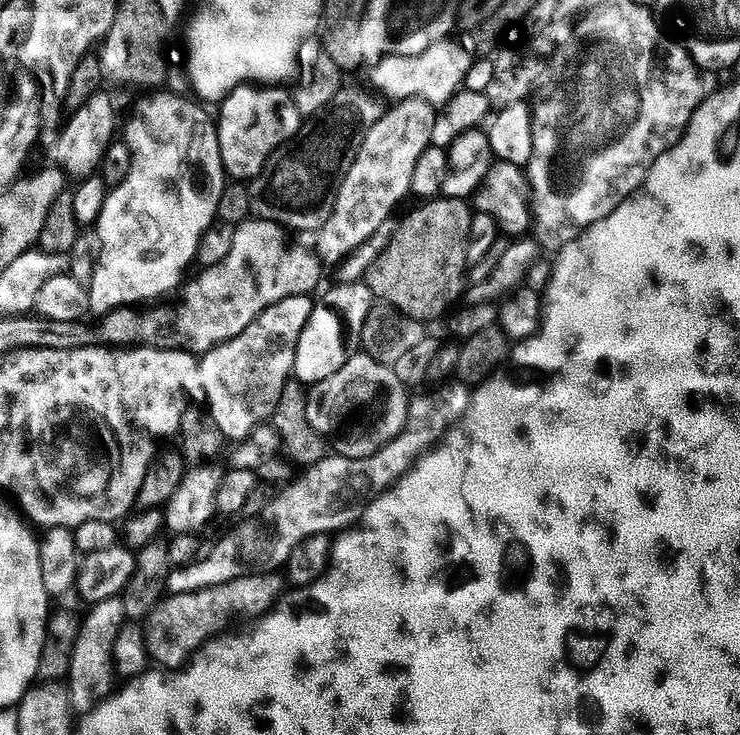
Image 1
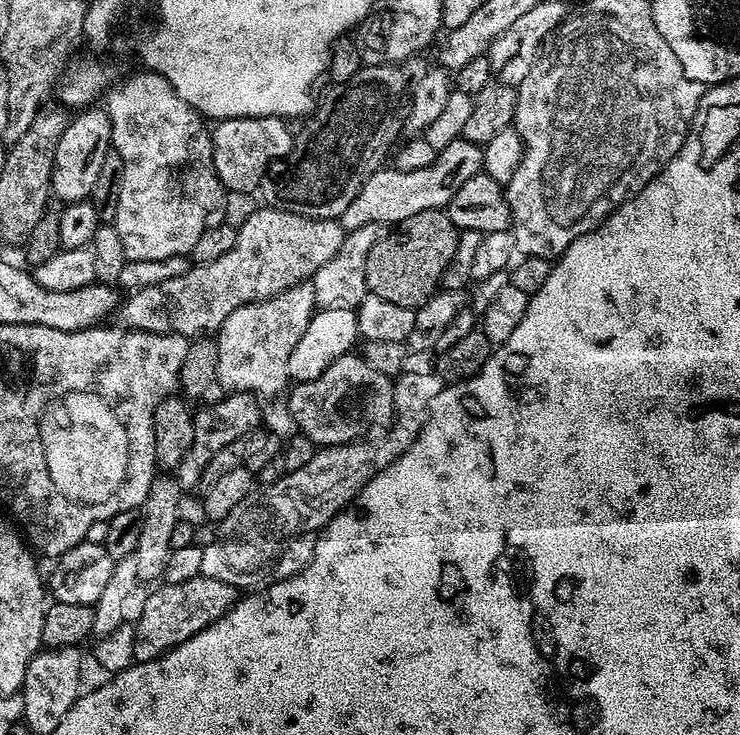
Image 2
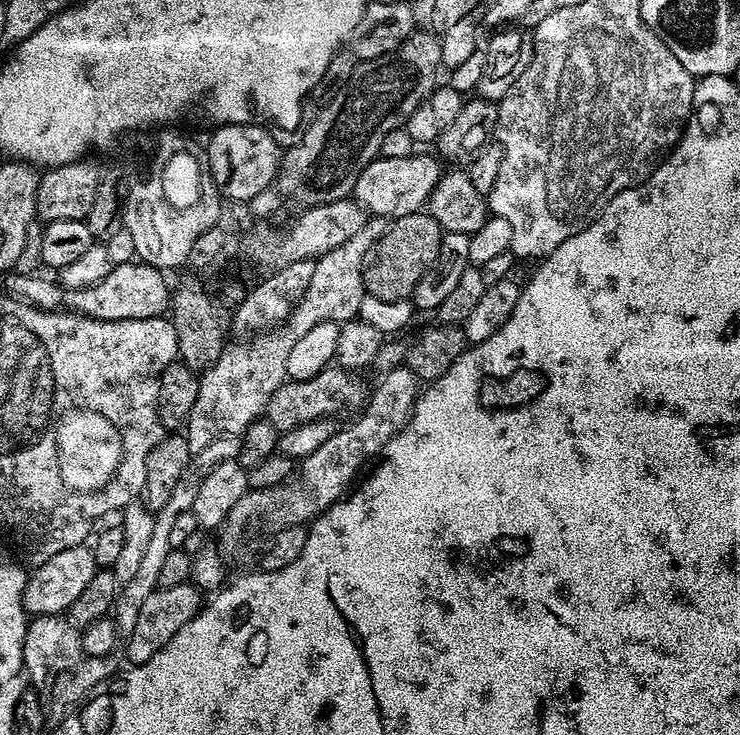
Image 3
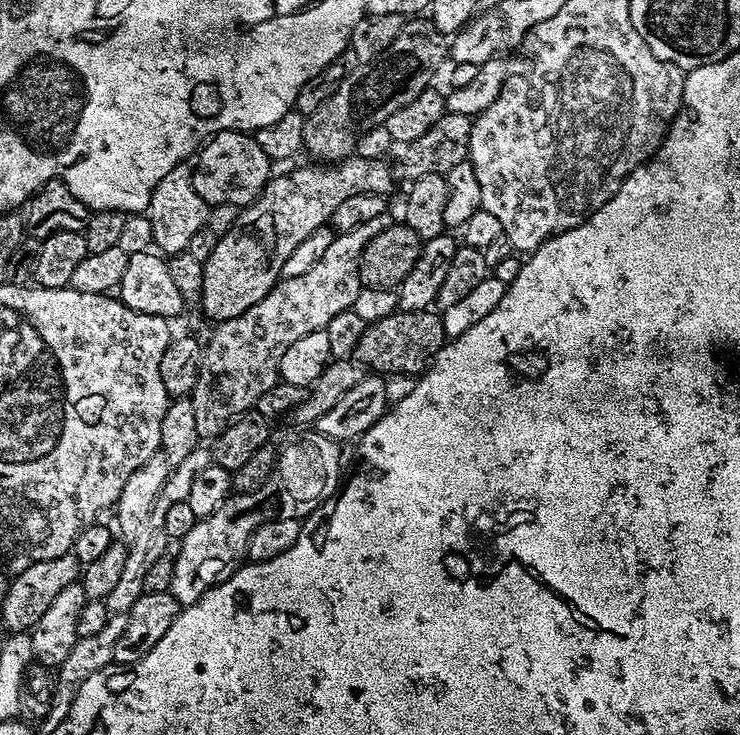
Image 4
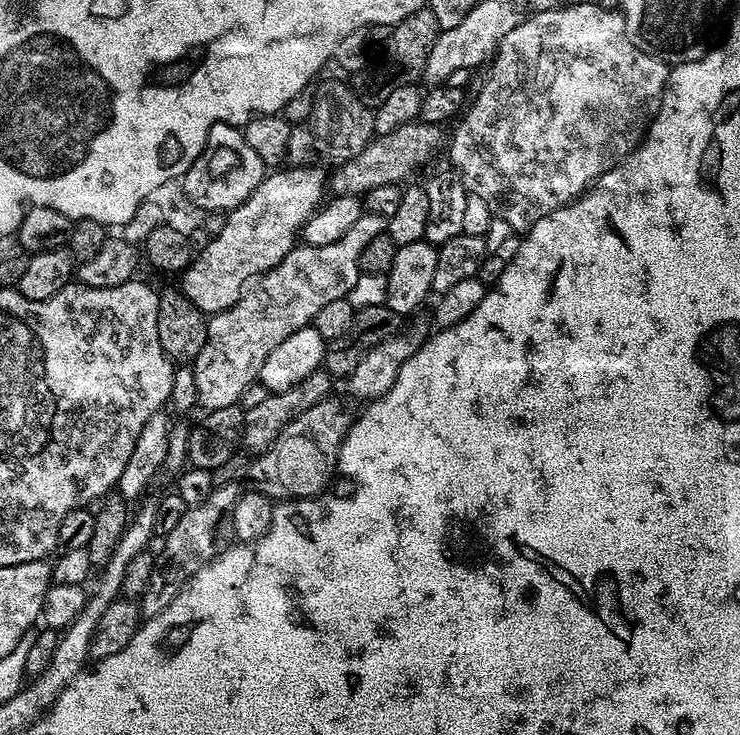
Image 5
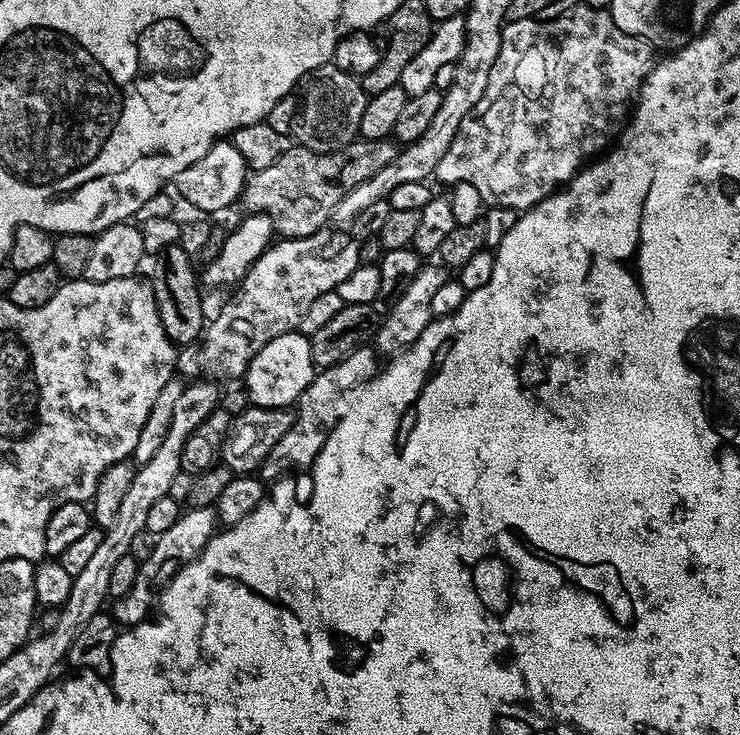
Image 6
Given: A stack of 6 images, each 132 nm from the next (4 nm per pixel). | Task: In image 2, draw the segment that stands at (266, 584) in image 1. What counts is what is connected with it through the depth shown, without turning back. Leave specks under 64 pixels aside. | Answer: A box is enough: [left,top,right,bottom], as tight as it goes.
[134,574,238,661]

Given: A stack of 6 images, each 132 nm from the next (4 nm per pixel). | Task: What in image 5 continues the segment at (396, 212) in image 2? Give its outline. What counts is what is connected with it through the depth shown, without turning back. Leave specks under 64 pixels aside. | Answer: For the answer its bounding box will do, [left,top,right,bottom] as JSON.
[178,167,325,314]

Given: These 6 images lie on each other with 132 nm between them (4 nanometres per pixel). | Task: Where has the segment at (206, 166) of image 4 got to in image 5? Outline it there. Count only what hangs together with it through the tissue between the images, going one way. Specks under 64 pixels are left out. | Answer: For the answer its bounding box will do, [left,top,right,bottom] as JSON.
[182,124,265,213]

